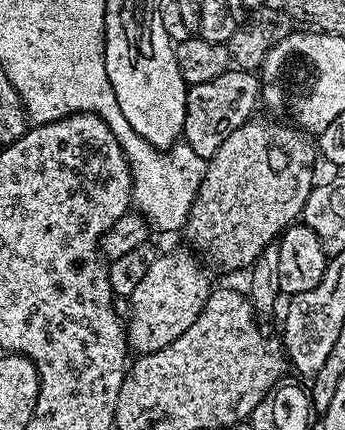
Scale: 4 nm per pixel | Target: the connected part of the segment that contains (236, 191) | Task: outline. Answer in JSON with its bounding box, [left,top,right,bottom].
[185,117,317,271]

